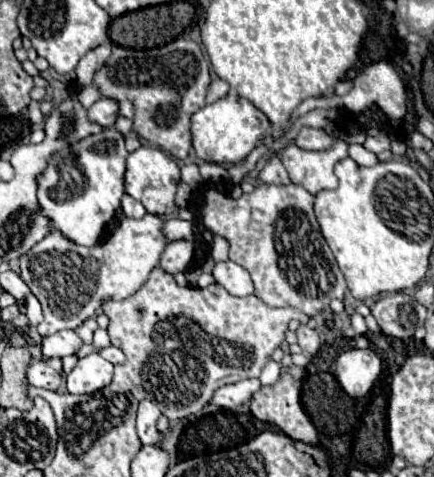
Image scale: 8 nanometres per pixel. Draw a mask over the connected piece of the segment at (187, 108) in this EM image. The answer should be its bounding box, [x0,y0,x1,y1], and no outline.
[93,35,211,159]

